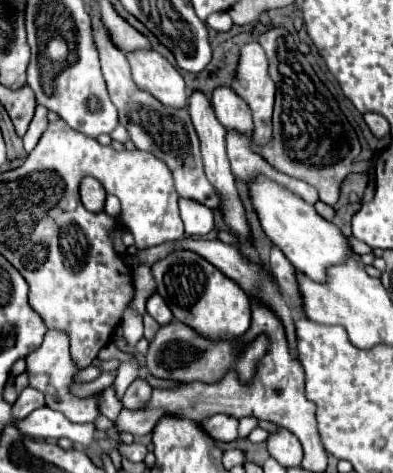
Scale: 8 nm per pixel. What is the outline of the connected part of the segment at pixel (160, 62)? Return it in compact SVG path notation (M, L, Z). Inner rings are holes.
M136 49L136 53L126 53L126 57L132 67L132 79L142 91L152 93L168 107L186 107L188 95L184 79L158 51Z

